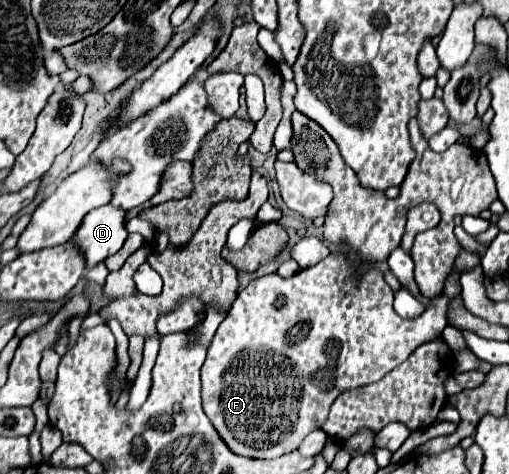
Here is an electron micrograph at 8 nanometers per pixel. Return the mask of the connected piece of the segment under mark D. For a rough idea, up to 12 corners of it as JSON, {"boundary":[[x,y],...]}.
{"boundary":[[92,209],[72,235],[86,269],[120,251],[124,211]]}

